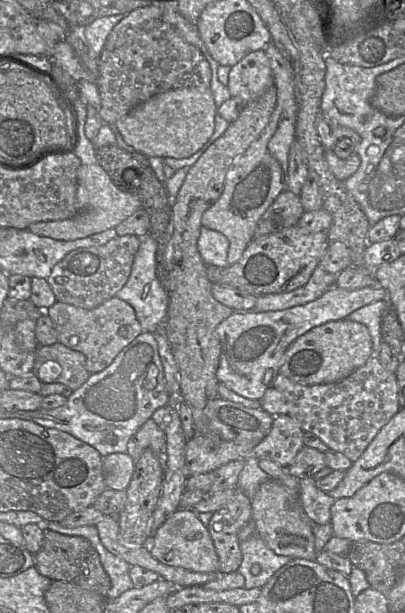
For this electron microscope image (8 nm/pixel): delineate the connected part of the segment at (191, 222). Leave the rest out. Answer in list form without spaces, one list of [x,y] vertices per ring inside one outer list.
[[[270,86],[259,98],[248,102],[239,117],[231,122],[227,130],[216,139],[197,162],[188,170],[185,181],[176,198],[170,199],[165,182],[159,181],[149,157],[131,153],[118,145],[96,149],[98,163],[105,169],[112,182],[121,190],[130,192],[142,202],[149,214],[151,235],[157,242],[157,275],[165,287],[169,305],[164,320],[164,331],[172,354],[180,371],[182,400],[189,407],[196,435],[210,440],[222,440],[212,432],[204,408],[218,397],[219,381],[217,369],[222,352],[221,342],[216,336],[217,326],[235,311],[218,302],[212,295],[212,282],[199,250],[203,213],[221,196],[226,175],[234,161],[268,125],[277,104],[277,89]]]

